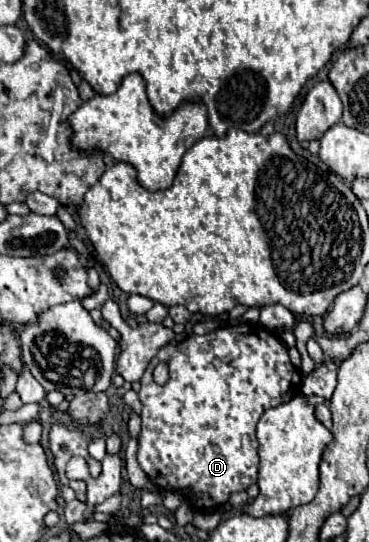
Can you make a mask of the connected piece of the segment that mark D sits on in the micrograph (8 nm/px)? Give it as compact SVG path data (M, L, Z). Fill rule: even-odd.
M239 323L239 325L231 325L231 327L221 327L217 331L205 333L205 335L189 335L185 341L181 341L179 345L165 345L159 349L159 353L153 357L153 361L149 363L149 367L145 369L145 375L141 377L141 391L139 391L139 401L143 405L141 409L141 431L139 431L139 449L137 449L137 461L141 465L141 469L145 471L145 475L153 481L155 487L159 487L161 491L177 491L183 489L187 491L185 501L189 503L189 507L193 509L193 513L209 513L215 511L219 505L225 505L229 501L231 493L237 491L245 491L251 483L257 481L257 471L259 471L259 455L257 455L257 437L255 437L255 425L259 421L259 417L263 415L265 409L269 407L277 407L281 403L287 403L291 397L295 397L301 391L301 371L295 369L289 361L287 355L287 347L281 339L275 337L273 331L265 329L261 323ZM157 363L167 363L169 365L169 381L165 385L157 385L153 381L153 369L157 367Z

